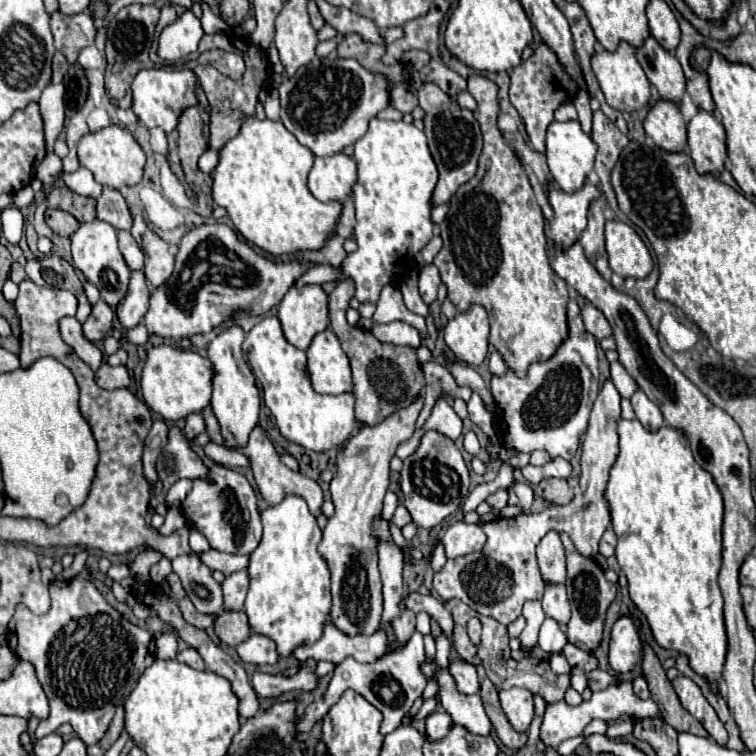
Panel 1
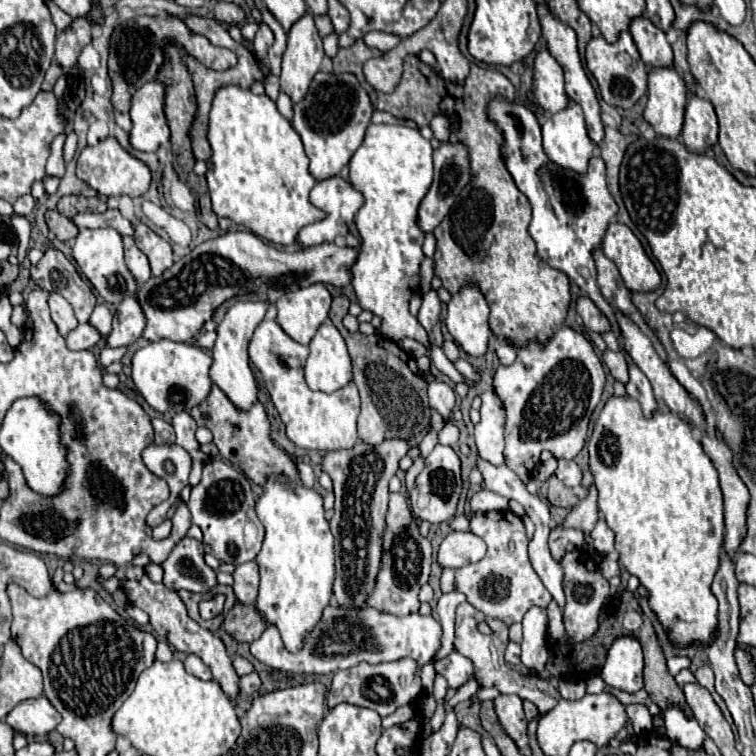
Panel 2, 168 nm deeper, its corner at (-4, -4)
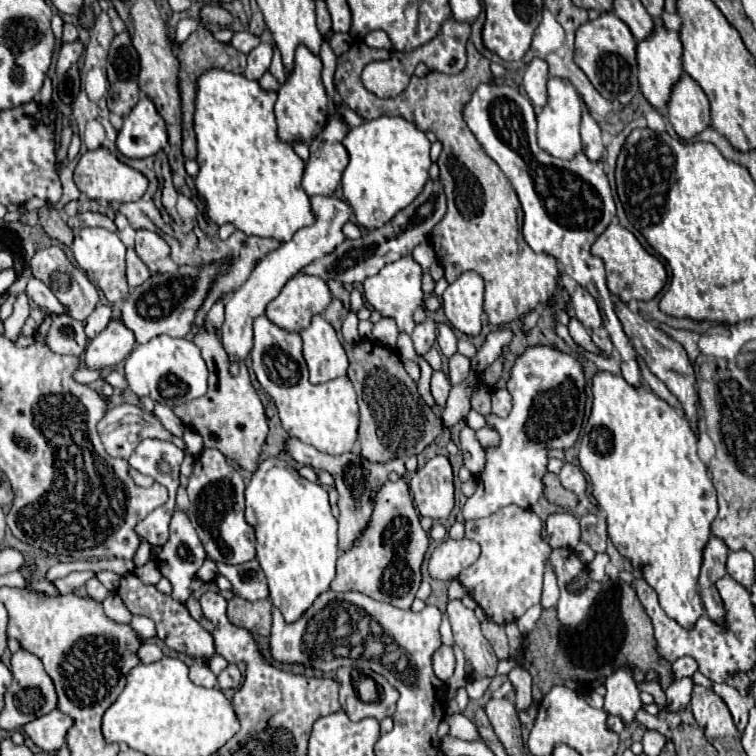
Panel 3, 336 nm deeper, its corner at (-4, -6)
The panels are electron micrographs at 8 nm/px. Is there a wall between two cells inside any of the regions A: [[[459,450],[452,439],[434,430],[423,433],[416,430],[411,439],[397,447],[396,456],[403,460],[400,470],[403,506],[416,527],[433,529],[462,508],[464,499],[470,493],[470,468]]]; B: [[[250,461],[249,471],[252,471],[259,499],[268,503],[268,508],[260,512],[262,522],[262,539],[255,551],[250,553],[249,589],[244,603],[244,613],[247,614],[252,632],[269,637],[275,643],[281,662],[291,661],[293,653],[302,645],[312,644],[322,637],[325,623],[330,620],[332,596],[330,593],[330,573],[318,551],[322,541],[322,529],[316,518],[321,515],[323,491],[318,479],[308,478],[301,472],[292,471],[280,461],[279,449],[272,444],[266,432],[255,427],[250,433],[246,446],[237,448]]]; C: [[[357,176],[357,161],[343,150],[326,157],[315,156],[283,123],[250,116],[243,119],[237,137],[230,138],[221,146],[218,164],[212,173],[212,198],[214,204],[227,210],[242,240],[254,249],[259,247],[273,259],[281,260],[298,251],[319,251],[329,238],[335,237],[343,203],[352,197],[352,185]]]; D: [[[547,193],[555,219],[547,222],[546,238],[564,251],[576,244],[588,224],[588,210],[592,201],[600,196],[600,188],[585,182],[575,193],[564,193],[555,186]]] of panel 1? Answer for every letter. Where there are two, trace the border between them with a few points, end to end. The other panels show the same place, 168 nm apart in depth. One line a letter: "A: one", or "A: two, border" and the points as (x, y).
A: two, border (421, 432), (416, 449), (403, 460)
B: two, border (268, 506), (276, 504), (287, 493), (297, 494), (305, 501), (308, 511), (315, 518)
C: two, border (316, 156), (307, 176), (308, 189), (319, 200), (334, 199), (342, 204)
D: one

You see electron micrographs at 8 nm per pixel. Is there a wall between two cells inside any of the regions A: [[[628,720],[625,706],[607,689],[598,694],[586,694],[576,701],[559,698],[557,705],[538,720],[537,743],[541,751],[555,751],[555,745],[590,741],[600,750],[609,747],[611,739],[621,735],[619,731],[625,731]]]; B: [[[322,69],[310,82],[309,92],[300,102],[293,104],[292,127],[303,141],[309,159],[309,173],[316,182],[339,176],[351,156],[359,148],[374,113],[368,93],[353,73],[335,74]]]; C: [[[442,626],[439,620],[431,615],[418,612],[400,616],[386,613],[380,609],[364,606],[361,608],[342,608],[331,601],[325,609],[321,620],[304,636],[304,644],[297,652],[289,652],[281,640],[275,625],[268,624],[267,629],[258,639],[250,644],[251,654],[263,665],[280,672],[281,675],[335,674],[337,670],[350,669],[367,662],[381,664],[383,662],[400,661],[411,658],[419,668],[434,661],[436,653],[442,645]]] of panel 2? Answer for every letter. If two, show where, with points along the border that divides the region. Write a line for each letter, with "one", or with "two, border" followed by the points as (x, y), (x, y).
A: one
B: one
C: one

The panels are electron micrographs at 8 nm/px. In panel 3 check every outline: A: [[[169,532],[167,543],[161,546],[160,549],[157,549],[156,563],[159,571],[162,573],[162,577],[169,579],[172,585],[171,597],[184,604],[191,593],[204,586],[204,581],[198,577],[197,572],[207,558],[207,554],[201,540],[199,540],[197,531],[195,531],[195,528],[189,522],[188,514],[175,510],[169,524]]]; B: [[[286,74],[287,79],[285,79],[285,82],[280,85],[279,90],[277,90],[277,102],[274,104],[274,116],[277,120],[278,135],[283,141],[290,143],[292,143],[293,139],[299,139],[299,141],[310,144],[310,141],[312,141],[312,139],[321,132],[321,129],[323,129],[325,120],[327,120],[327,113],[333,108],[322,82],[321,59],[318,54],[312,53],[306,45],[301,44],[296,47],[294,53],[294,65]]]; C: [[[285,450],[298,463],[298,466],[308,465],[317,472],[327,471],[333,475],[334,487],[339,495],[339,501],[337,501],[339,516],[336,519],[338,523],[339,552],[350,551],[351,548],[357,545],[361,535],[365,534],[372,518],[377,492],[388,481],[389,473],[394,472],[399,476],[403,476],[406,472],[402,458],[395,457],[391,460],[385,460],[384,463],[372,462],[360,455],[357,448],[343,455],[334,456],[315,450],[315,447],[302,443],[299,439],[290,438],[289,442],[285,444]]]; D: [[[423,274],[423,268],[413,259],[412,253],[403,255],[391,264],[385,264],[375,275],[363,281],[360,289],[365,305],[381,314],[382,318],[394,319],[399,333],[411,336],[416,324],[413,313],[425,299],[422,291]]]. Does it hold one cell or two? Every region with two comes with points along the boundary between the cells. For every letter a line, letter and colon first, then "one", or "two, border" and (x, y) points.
A: one
B: one
C: one
D: one

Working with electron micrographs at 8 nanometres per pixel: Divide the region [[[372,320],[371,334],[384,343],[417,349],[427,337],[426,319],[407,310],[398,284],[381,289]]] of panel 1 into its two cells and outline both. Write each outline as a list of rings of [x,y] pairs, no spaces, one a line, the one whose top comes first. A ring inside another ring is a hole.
[[[398,284],[384,285],[384,289],[381,289],[372,320],[374,324],[391,323],[391,321],[398,320],[404,321],[404,323],[418,329],[421,338],[426,339],[427,337],[426,319],[407,310]]]
[[[391,321],[391,323],[373,324],[371,334],[377,340],[392,345],[409,346],[417,349],[421,346],[421,335],[418,329],[404,321]]]

